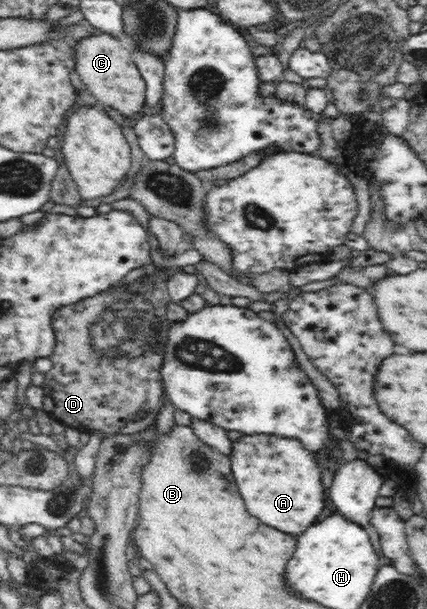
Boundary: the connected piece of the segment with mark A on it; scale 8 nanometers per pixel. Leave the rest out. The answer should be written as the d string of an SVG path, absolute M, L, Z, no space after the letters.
M242 435L232 442L232 452L229 455L238 490L246 502L248 512L260 518L264 524L295 536L302 534L306 528L312 526L324 510L324 486L320 480L323 480L325 475L320 474L320 466L314 454L308 454L309 450L304 450L304 448L305 446L298 440L276 435Z

